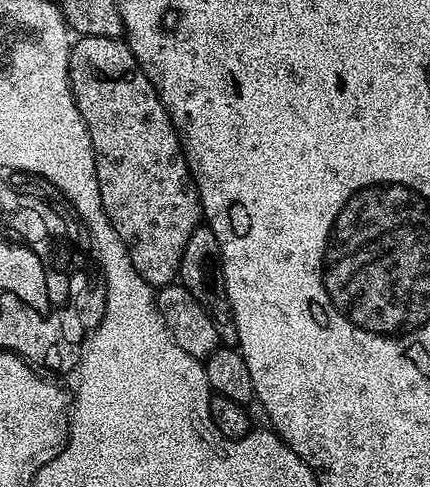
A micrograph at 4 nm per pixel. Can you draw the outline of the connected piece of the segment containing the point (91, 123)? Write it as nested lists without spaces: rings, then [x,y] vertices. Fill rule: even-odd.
[[[83,35],[73,40],[70,48],[70,60],[68,61],[68,73],[70,74],[70,88],[74,94],[74,104],[76,109],[80,109],[80,117],[84,117],[84,125],[90,134],[90,140],[94,146],[94,160],[96,161],[96,177],[100,185],[100,201],[104,201],[104,213],[108,213],[108,221],[116,233],[120,233],[120,241],[128,249],[128,257],[132,257],[132,265],[136,265],[136,273],[144,277],[150,286],[161,289],[178,279],[180,269],[180,257],[184,257],[184,245],[188,245],[188,237],[192,237],[194,230],[203,222],[202,202],[198,196],[198,190],[194,184],[194,178],[190,176],[190,170],[186,164],[186,154],[182,152],[182,143],[178,140],[178,131],[174,128],[174,123],[168,117],[152,81],[140,69],[136,57],[130,52],[130,46],[122,39],[112,37],[92,37]]]

